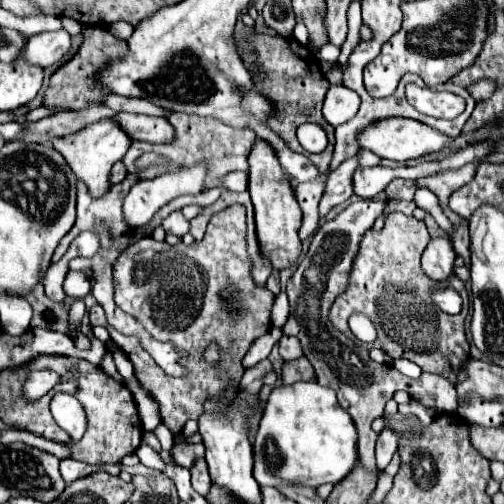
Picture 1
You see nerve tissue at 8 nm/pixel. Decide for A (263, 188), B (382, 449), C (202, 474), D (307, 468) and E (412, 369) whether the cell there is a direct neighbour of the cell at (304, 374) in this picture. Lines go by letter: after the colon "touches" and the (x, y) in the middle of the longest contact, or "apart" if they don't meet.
A: apart
B: apart
C: apart
D: touches (299, 381)
E: apart

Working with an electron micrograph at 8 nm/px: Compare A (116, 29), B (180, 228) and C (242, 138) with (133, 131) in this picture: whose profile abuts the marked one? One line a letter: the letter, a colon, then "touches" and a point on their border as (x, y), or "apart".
A: apart
B: apart
C: touches (159, 142)

